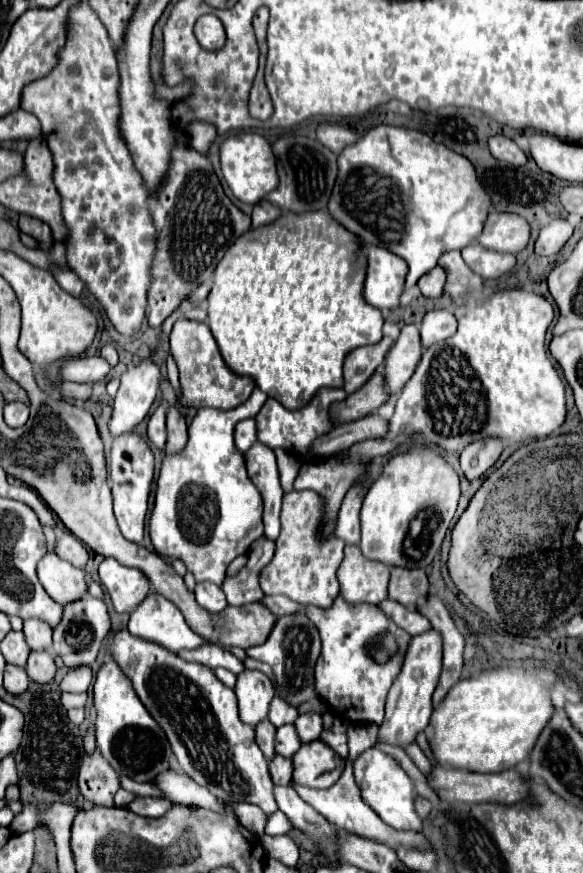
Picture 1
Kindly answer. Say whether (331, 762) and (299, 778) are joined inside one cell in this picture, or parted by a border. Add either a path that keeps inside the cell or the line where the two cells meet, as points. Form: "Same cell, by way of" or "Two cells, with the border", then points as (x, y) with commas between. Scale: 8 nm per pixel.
Same cell, by way of (310, 770)

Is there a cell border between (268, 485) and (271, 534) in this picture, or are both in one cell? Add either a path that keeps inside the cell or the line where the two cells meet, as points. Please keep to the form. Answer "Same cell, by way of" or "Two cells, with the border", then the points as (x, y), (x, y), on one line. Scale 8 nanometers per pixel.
Same cell, by way of (269, 517)

